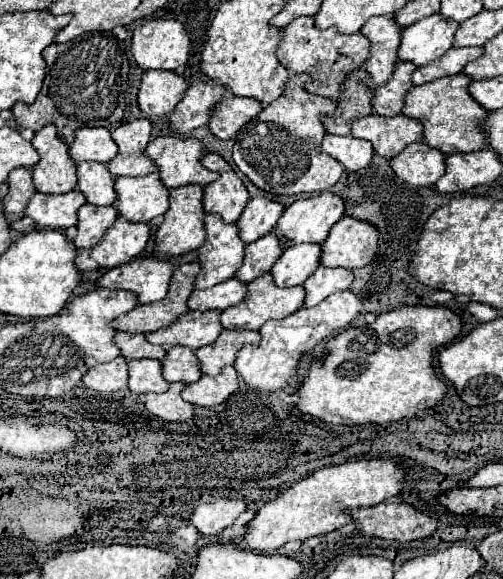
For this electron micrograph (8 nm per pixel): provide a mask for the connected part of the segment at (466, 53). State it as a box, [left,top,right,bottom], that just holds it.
[413,48,483,86]

